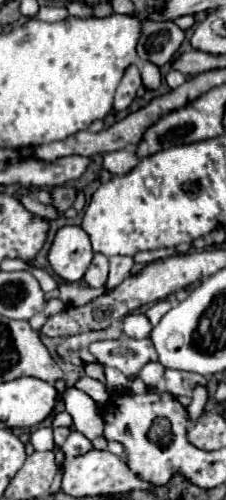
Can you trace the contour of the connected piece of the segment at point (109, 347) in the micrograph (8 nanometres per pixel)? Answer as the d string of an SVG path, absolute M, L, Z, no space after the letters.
M148 333L148 337L144 337L144 338L149 338L149 339L130 339L130 337L126 337L126 335L122 335L122 337L120 337L120 339L114 339L114 341L96 341L96 343L92 343L92 345L90 345L90 347L88 347L88 351L90 351L90 353L92 353L92 355L94 355L94 357L96 357L96 361L98 361L98 363L100 363L100 365L104 365L104 367L114 367L114 369L118 369L118 371L122 371L122 373L124 373L124 375L126 375L126 377L134 377L134 375L138 375L138 373L140 373L140 369L142 369L142 367L144 367L144 365L146 365L146 363L148 363L148 361L156 361L156 359L158 359L158 355L156 355L156 351L154 351L154 345L152 345L152 343L150 343L150 333Z

